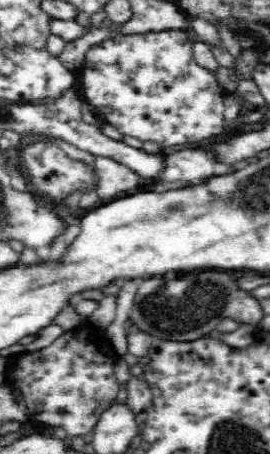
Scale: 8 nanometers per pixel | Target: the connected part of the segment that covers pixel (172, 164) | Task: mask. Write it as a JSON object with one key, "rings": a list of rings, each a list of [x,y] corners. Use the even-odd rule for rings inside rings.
{"rings":[[[183,149],[171,155],[166,155],[166,165],[160,174],[161,181],[168,183],[175,180],[187,183],[197,182],[199,178],[214,175],[214,165],[217,160],[203,149]]]}

